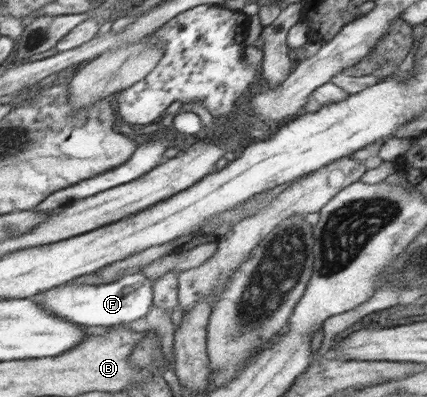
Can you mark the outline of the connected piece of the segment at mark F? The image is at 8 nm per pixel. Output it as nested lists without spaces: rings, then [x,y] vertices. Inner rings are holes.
[[[139,272],[128,274],[121,280],[109,284],[88,285],[67,282],[36,298],[44,309],[53,311],[69,322],[85,325],[87,328],[113,328],[135,322],[151,312],[151,305],[154,302],[154,285],[151,285],[151,279]]]

